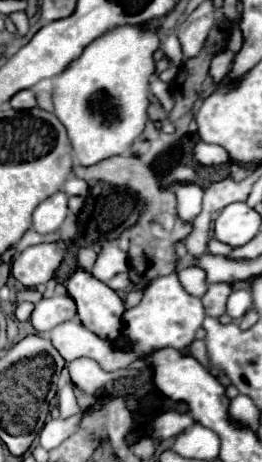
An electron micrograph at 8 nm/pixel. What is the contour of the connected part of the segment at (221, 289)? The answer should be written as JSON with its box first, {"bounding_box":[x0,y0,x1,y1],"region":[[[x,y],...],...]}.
{"bounding_box":[201,283,231,317],"region":[[[227,283],[209,285],[207,293],[201,297],[207,315],[209,317],[221,317],[225,313],[225,303],[227,303],[229,295],[231,295],[231,285],[227,285]]]}

